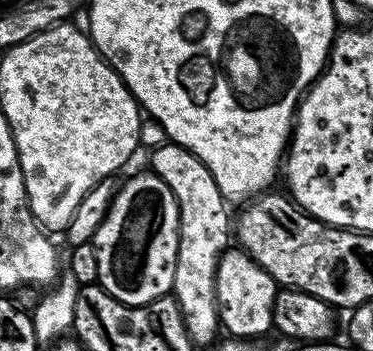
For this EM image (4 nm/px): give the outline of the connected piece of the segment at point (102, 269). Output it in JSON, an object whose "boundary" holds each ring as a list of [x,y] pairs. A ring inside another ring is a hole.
{"boundary":[[[133,188],[129,196],[123,196],[116,201],[116,210],[110,211],[91,243],[97,249],[97,278],[106,294],[130,308],[141,308],[172,293],[181,223],[177,217],[177,203],[171,198],[153,196],[149,188],[142,192]],[[132,212],[137,216],[132,216]]]}

